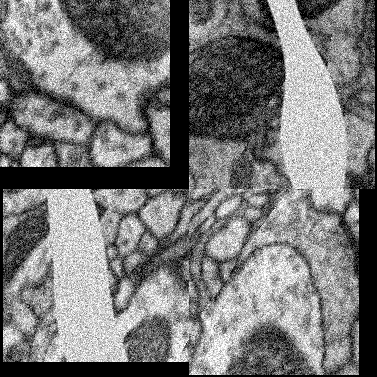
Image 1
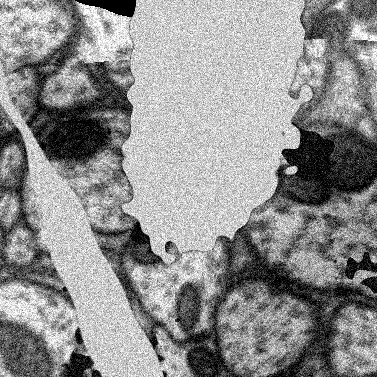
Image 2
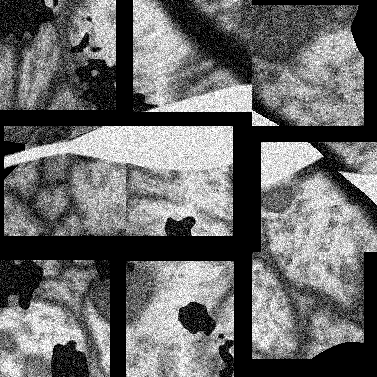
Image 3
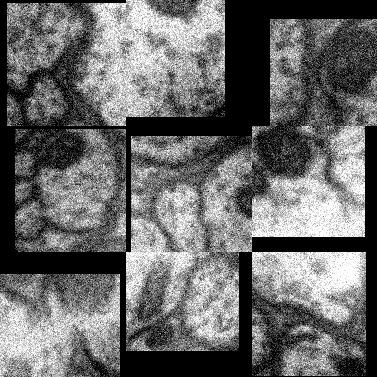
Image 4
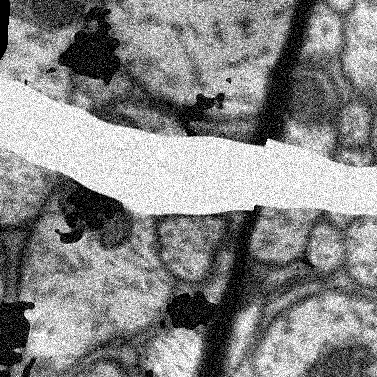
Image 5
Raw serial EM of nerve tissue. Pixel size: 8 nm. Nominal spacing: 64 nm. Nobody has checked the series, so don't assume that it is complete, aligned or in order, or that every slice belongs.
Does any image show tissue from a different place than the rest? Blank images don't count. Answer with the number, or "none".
1

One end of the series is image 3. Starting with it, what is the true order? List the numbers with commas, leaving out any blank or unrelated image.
3, 4, 2, 5

